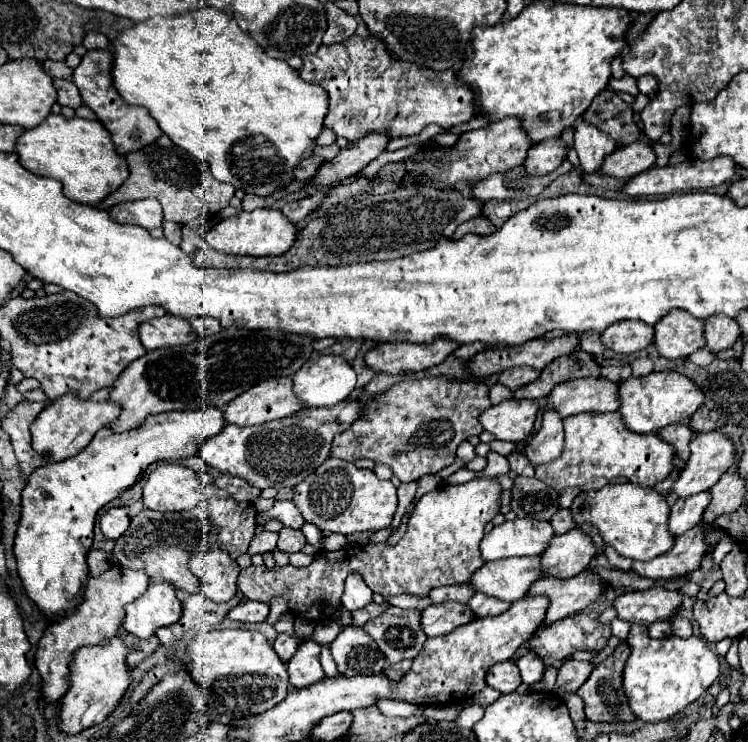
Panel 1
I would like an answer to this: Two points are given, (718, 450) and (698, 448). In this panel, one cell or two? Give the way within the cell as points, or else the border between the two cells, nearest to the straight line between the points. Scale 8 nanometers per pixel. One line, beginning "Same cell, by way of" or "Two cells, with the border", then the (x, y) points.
Same cell, by way of (708, 450)

